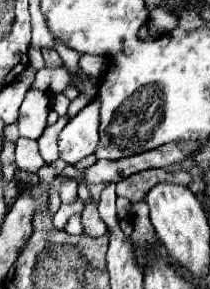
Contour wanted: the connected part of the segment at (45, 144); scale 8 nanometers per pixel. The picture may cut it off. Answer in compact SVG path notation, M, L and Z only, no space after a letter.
M59 118L59 122L55 122L53 126L45 128L45 132L39 136L37 144L39 144L39 154L43 156L43 160L47 164L55 162L59 158L59 150L57 150L57 136L63 130L63 126L67 124L67 118Z

